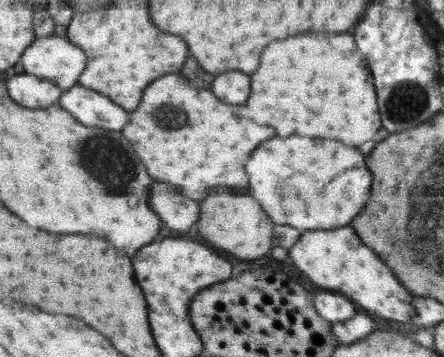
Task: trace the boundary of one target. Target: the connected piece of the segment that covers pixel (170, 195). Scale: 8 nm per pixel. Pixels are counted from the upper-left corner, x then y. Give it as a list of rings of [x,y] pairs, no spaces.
[[[154,181],[150,191],[150,207],[161,221],[166,224],[166,227],[176,229],[176,231],[188,231],[196,223],[196,219],[198,219],[198,203],[188,199],[188,197],[184,197],[184,195],[180,195],[174,189],[178,189],[178,187],[174,187],[170,183]]]

